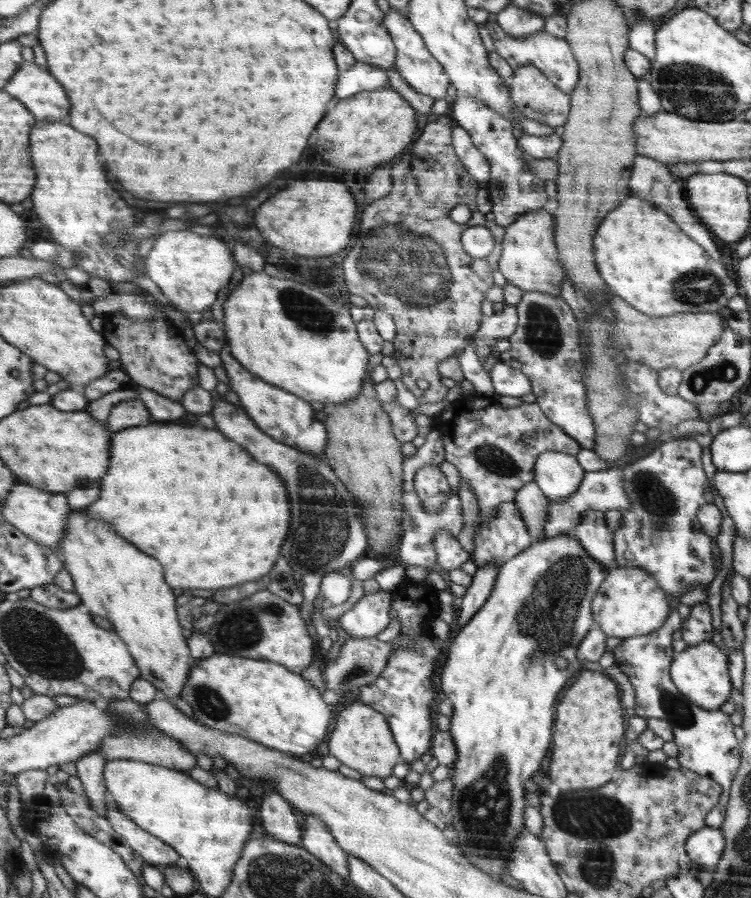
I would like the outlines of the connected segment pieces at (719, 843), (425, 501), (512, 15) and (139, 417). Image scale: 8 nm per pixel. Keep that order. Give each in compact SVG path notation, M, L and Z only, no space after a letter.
M705 827L687 840L687 852L693 869L713 873L724 852L726 839L718 828Z
M440 464L427 465L416 471L414 487L422 507L430 512L440 512L443 502L448 500L450 494L446 475L440 471Z
M510 3L497 14L496 22L512 37L536 34L544 29L544 16Z
M141 399L122 401L111 409L109 415L109 430L113 433L134 428L140 424L150 424L153 420L151 409Z

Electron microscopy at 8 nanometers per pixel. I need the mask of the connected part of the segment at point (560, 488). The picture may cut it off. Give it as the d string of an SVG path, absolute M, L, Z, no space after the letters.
M556 451L544 452L535 464L535 484L548 500L564 499L581 484L586 471L575 456Z

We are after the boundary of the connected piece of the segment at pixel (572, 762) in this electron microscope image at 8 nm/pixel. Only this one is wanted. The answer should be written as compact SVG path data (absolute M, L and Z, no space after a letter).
M584 672L564 694L560 702L560 716L556 716L556 744L552 744L550 778L560 790L574 788L598 788L612 780L612 772L620 760L620 742L624 738L624 710L620 704L620 690L614 680L600 672Z

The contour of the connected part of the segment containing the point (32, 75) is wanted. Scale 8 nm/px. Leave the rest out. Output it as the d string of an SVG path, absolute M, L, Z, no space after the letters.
M25 61L4 89L24 101L38 121L68 121L70 98L49 68L44 70L35 61Z

